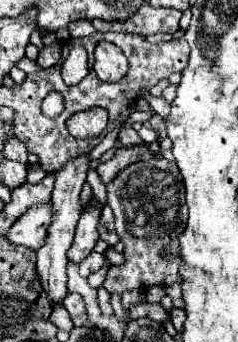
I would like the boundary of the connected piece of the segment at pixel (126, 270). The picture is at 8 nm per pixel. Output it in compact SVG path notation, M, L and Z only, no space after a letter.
M150 158L146 162L136 162L132 166L124 168L116 176L116 180L112 180L106 188L108 188L108 206L114 210L114 218L116 218L116 232L118 232L120 240L124 242L124 258L126 258L126 262L122 266L110 266L108 268L104 288L110 294L122 294L126 290L142 288L146 282L152 280L152 274L154 274L154 282L160 282L158 274L178 272L180 264L182 264L178 234L186 226L184 182L182 182L182 176L178 172L178 166L174 162L164 160L164 158L160 158L160 160Z

